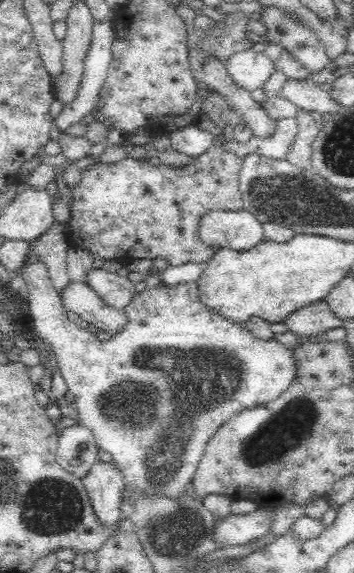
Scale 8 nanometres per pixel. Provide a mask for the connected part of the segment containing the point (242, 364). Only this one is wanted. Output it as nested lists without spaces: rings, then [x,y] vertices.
[[[30,253],[21,268],[23,269],[23,278],[29,287],[29,315],[34,325],[31,328],[32,339],[42,343],[50,352],[54,352],[56,366],[58,366],[59,373],[66,383],[66,389],[75,398],[73,404],[78,411],[80,420],[78,424],[90,429],[98,449],[110,453],[112,463],[115,464],[113,467],[116,467],[117,471],[123,476],[124,490],[126,490],[126,496],[128,496],[130,502],[135,502],[140,498],[151,498],[152,496],[166,496],[166,498],[174,498],[174,500],[188,496],[194,475],[196,475],[198,465],[200,465],[204,455],[206,444],[218,431],[218,428],[240,411],[253,409],[260,405],[264,406],[268,401],[274,401],[276,397],[279,397],[285,391],[286,387],[293,383],[296,376],[297,368],[294,357],[291,355],[291,349],[286,349],[284,345],[274,339],[257,339],[252,336],[252,333],[244,324],[230,321],[223,315],[207,309],[205,302],[201,300],[197,281],[178,283],[172,286],[160,284],[136,292],[134,297],[130,299],[130,303],[122,309],[122,312],[126,314],[125,327],[122,327],[121,331],[112,334],[108,341],[99,341],[96,333],[88,331],[87,328],[80,328],[77,324],[68,320],[67,311],[62,307],[60,301],[60,294],[52,285],[46,266],[42,262],[32,262],[32,253]]]

